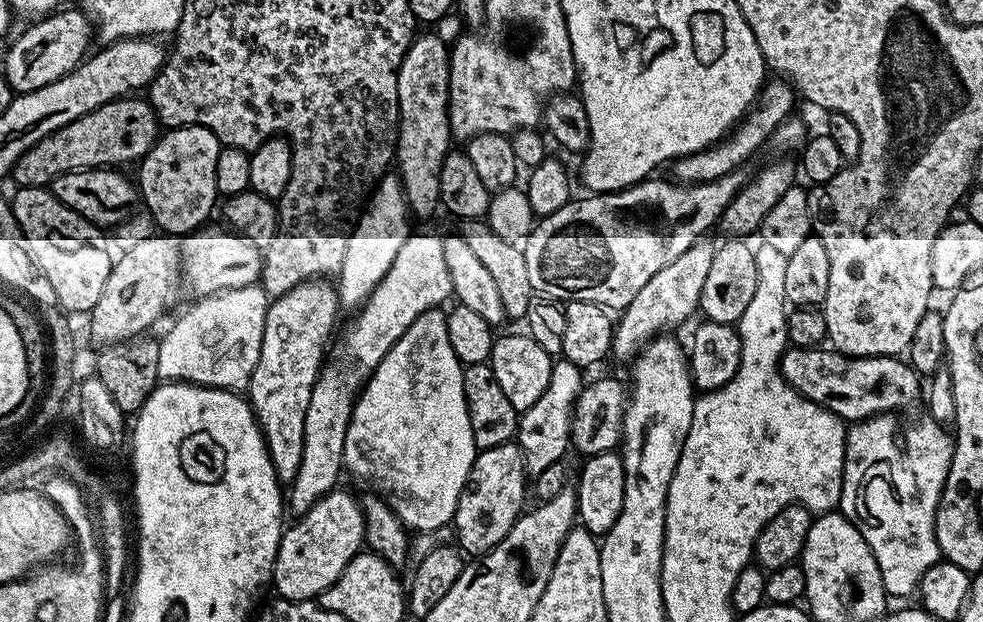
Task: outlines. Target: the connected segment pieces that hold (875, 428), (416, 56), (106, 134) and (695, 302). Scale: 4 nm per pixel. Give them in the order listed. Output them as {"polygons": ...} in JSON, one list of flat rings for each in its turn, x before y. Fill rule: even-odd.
{"polygons":[[[892,414,857,420,844,437,844,477,839,511,860,531,880,567,884,591,889,597,908,596,917,591,922,574,937,564,942,555,935,540,935,508,950,470,953,437,943,423,923,418,909,428,900,429]],[[432,34,417,35,399,66,399,123,394,158,397,173,408,199,409,211,426,218,440,206,441,163,452,143,448,118,450,55,444,44]],[[104,104,101,108,88,112,82,118,62,126,54,134,42,138,42,142,30,146,30,150,26,150,26,154,22,154,22,158,18,158,18,162,12,168,10,176,11,179,17,180,15,183,19,187,42,188,51,185,53,180,66,175,67,172,79,172,89,168,124,166,120,164,131,165,136,162,136,150,138,150,138,144,128,144,128,146,124,144,124,126,114,126,114,106]],[[708,236,695,240,688,250,685,250,673,263,664,266,645,286,634,296,627,308,619,313,612,333,611,355,625,362,631,361,649,340,676,330,679,324,684,324,692,315,697,315,700,306,703,283,710,272,710,265,716,253,717,245]]]}

